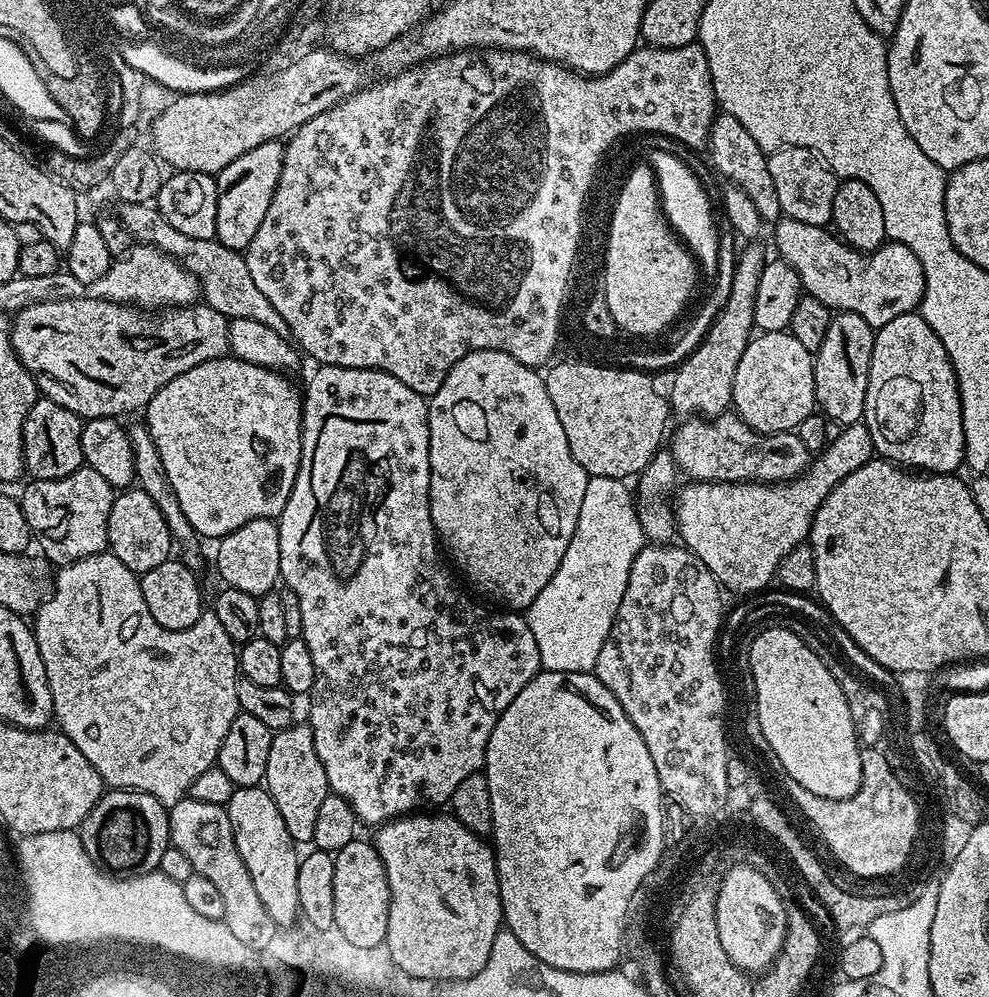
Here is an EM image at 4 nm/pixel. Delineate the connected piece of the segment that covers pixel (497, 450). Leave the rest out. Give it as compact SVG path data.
M483 348L477 352L467 352L464 357L459 360L450 370L448 377L442 382L442 386L438 386L438 390L428 400L428 429L430 430L430 518L434 522L434 530L438 537L439 543L443 545L452 555L451 563L460 567L460 572L477 588L480 592L485 592L492 600L497 600L497 605L503 606L508 610L526 610L530 606L530 602L534 602L534 598L538 598L538 593L542 591L542 586L546 586L546 582L550 582L550 578L554 578L554 574L558 570L558 566L562 562L562 554L566 554L566 546L570 546L570 538L574 538L574 526L578 526L578 510L582 510L582 498L586 494L586 482L588 481L588 472L582 470L582 466L578 466L578 461L574 459L574 454L570 454L570 442L566 442L566 430L562 430L562 422L558 418L558 410L554 410L554 402L550 402L550 394L546 394L546 386L544 385L544 377L537 369L530 366L522 366L522 362L518 362L518 358L510 358L510 354L499 352L498 350L490 350Z

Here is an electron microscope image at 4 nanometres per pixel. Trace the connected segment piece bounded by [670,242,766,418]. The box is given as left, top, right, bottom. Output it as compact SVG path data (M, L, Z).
M748 242L739 249L736 257L736 269L730 286L730 294L720 307L720 313L708 327L708 333L700 339L700 344L686 359L681 360L675 369L676 377L672 380L672 396L670 392L670 408L673 413L681 412L684 418L711 418L722 416L729 411L734 386L734 370L738 370L738 362L746 350L748 341L754 335L754 294L758 292L758 278L762 278L762 270L766 263L766 255L758 246L759 243Z

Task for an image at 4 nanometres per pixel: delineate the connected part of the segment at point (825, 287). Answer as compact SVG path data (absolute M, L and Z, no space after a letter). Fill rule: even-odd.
M781 218L775 221L776 252L779 259L787 262L798 274L803 291L824 303L828 309L858 314L866 318L873 330L886 326L898 314L906 314L919 309L920 299L924 296L924 271L914 253L901 244L885 242L873 252L862 253L844 243L843 240L826 234L824 228L810 226L806 222Z

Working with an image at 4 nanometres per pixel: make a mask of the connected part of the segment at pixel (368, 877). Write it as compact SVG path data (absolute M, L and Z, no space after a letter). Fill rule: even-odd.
M363 838L346 842L342 850L333 855L334 864L334 924L342 930L343 937L351 945L360 946L369 950L376 950L384 944L386 938L386 922L390 916L390 890L386 882L386 870L376 850L375 843L368 844Z

